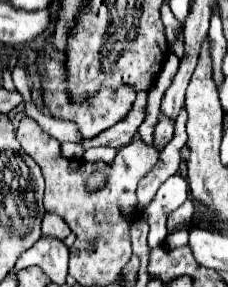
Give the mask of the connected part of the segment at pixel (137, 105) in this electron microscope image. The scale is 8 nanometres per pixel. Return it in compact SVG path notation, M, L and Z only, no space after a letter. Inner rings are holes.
M141 91L137 94L136 100L133 103L132 111L124 117L124 121L120 121L118 125L114 125L112 129L100 133L100 137L94 139L84 139L82 147L90 149L90 147L98 147L98 145L112 145L116 149L128 145L134 135L138 133L140 123L144 121L144 107L147 104L148 91Z

